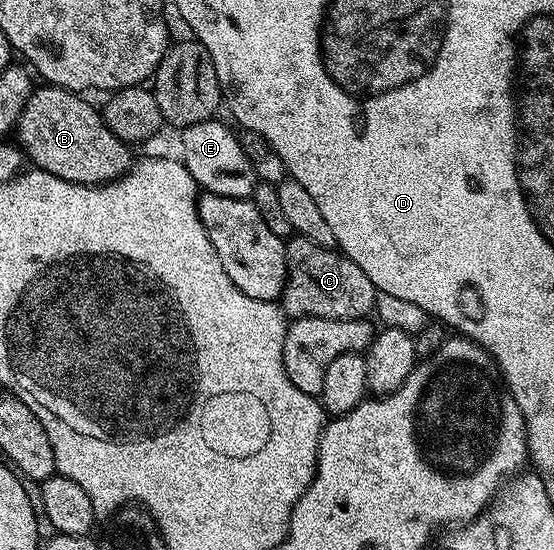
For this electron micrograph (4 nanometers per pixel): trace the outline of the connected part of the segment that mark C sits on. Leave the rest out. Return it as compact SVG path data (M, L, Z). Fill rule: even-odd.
M296 234L286 243L286 262L287 275L280 306L287 317L361 320L375 311L378 293L375 284L356 262L352 262L341 252L320 247L310 239Z

